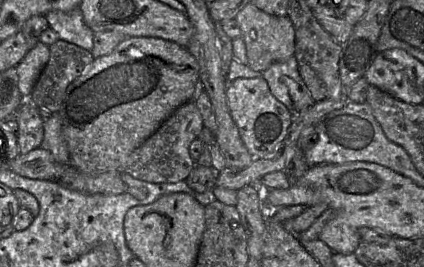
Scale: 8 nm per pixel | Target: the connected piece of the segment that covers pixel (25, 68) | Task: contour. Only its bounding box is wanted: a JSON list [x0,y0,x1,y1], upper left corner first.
[16,41,50,98]

